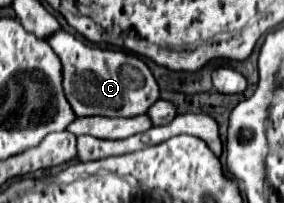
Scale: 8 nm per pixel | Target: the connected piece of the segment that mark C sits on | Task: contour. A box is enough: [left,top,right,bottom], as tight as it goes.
[48,30,160,118]

